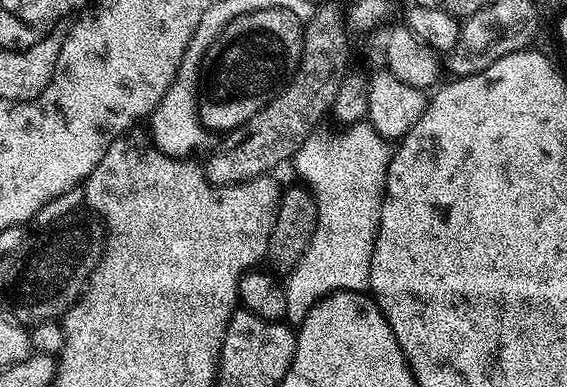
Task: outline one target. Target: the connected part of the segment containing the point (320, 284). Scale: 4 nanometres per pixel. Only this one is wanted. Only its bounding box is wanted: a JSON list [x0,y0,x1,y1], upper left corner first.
[285,120,392,323]

